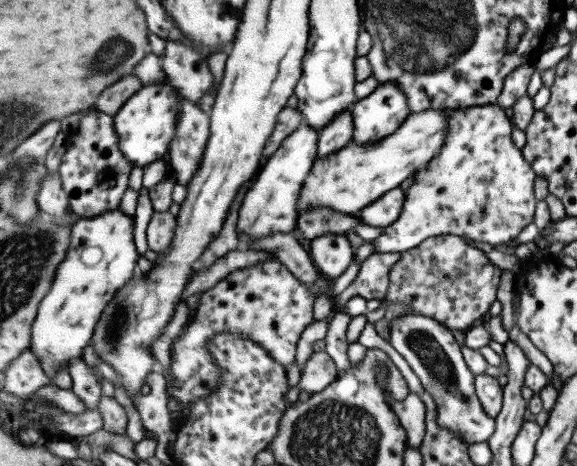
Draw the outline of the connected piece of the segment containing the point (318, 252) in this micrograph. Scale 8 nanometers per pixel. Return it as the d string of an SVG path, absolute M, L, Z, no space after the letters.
M323 235L310 240L310 255L320 272L332 281L351 268L355 250L345 235Z

